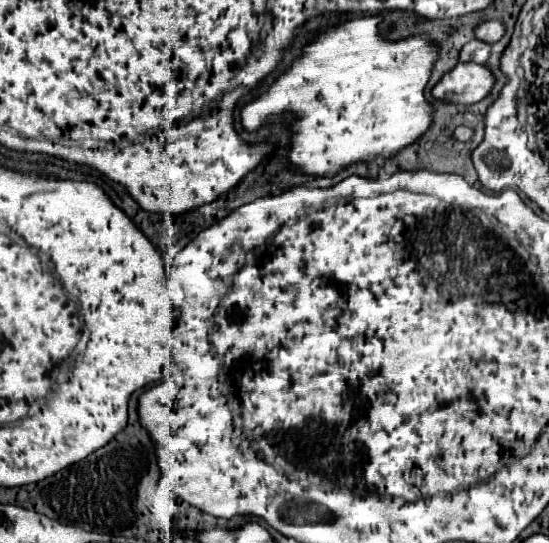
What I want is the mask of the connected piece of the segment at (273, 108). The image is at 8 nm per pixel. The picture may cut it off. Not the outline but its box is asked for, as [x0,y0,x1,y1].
[241,16,437,176]

